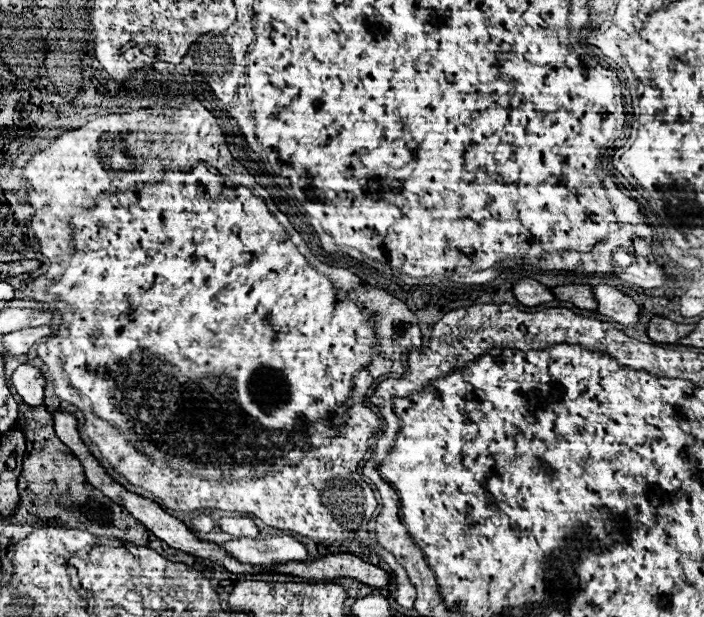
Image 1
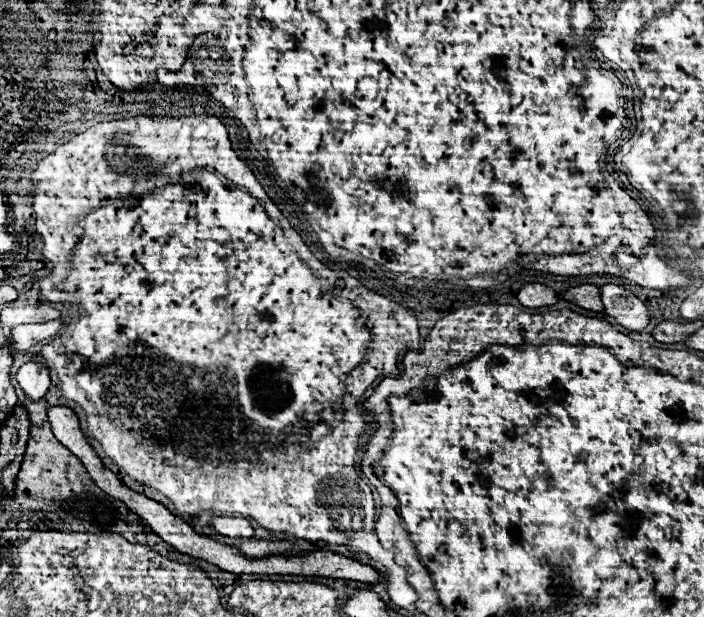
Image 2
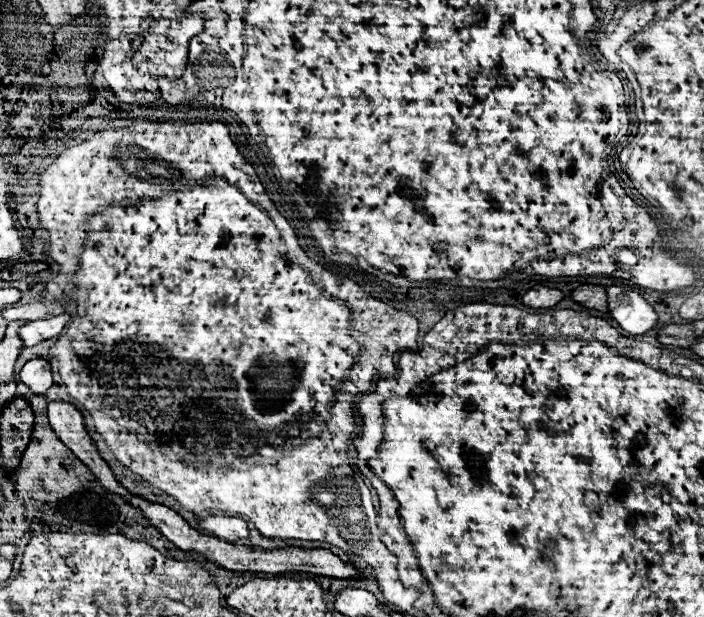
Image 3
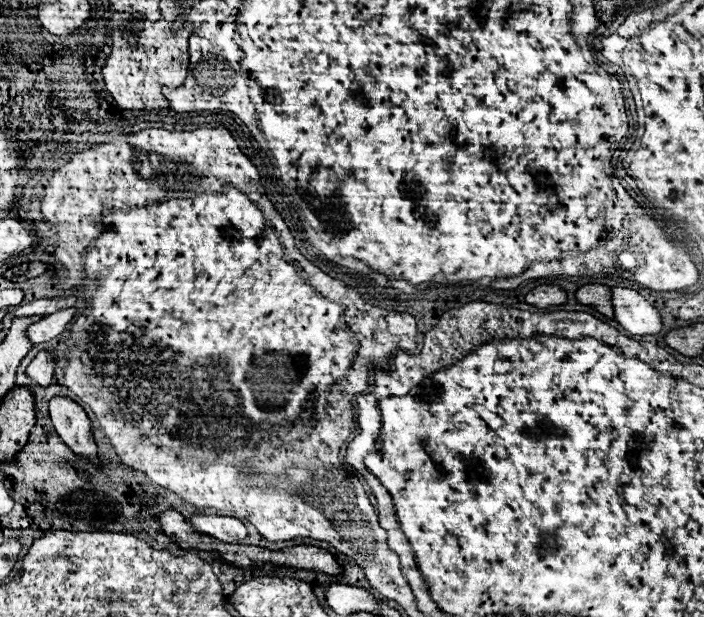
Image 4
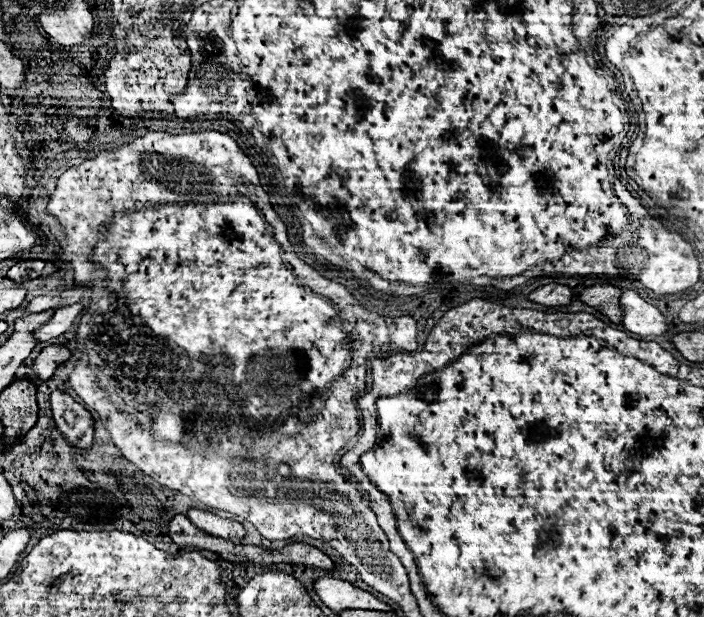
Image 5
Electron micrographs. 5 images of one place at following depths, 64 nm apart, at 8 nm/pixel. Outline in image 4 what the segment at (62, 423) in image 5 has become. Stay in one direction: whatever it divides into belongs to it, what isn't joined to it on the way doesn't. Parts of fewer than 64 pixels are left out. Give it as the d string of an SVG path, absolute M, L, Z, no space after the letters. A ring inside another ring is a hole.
M56 396L50 400L50 420L62 438L62 442L82 458L88 458L96 468L100 468L96 444L90 432L90 418L86 412L70 398Z

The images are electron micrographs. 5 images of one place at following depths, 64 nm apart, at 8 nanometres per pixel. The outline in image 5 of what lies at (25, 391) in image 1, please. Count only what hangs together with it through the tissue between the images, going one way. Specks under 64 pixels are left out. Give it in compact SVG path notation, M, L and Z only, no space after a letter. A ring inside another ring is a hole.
M48 346L48 348L44 348L38 354L38 358L32 364L32 370L38 376L38 380L46 382L46 380L50 380L50 376L54 374L54 370L62 362L66 362L68 358L70 358L70 350L68 348L64 348L64 346Z

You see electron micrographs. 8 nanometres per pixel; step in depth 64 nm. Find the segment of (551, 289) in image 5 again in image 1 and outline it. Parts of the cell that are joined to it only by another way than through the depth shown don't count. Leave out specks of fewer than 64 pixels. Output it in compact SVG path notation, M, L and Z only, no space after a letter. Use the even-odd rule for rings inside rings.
M520 278L520 280L512 286L512 292L514 292L516 300L518 300L520 304L524 304L524 306L536 306L536 304L554 300L552 292L550 292L546 286L542 286L542 284L538 284L536 280L532 280L532 278Z

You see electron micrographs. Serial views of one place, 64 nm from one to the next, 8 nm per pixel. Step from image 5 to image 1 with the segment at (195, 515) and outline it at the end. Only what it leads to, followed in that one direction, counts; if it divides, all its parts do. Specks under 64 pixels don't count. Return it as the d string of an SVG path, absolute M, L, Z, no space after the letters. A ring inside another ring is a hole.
M230 516L230 518L222 518L220 520L220 528L224 532L228 532L234 538L258 538L258 526L254 524L252 518L246 516Z

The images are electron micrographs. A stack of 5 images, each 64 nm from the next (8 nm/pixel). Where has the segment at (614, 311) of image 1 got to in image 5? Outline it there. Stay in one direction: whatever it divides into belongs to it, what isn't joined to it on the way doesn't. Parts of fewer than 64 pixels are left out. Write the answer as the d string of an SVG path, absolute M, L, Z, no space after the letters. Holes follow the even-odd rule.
M622 290L622 324L626 330L638 336L660 336L668 330L660 310L640 298L634 290Z

